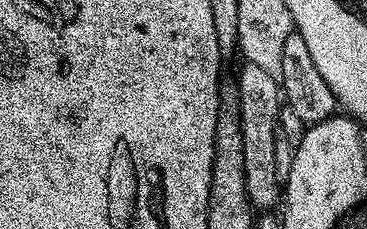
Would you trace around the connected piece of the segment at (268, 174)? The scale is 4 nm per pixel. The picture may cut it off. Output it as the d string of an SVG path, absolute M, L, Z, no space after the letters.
M243 62L241 66L242 72L236 76L236 82L240 97L238 124L244 141L246 192L255 208L274 209L280 203L280 176L276 173L274 144L279 134L280 83L257 65Z

